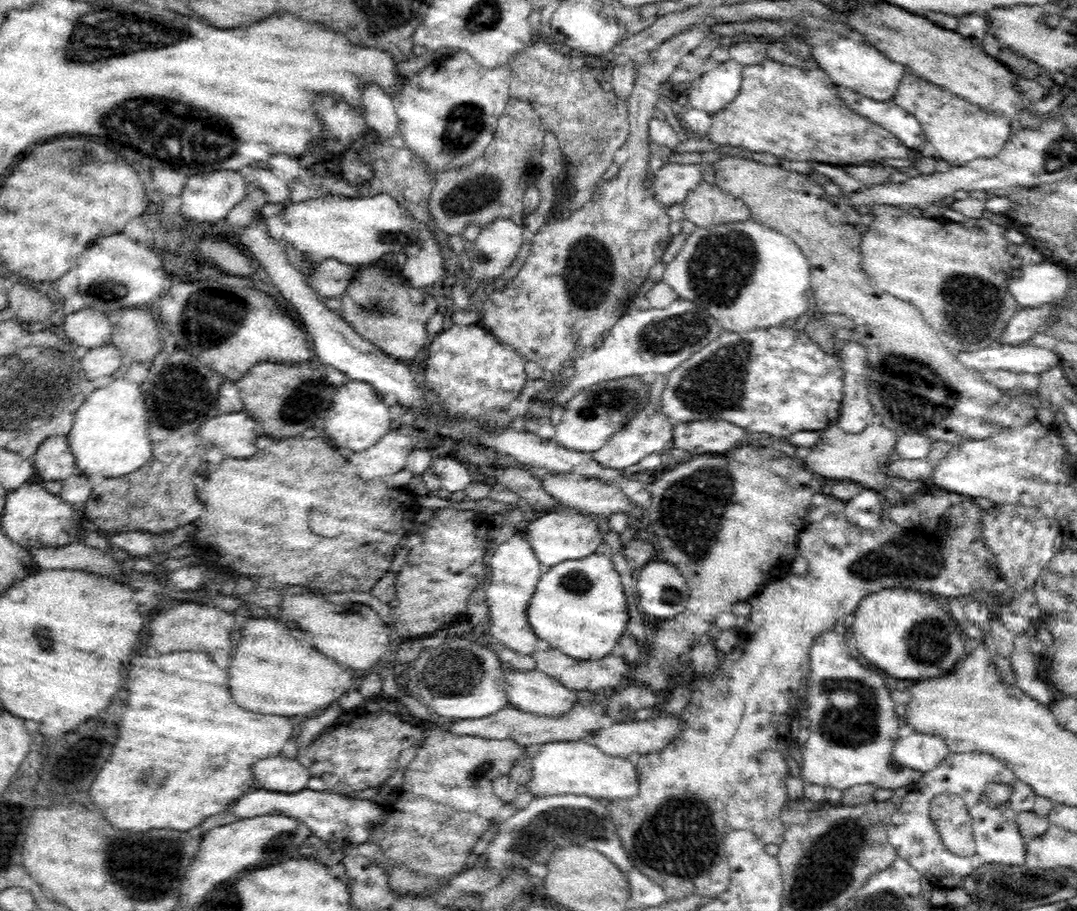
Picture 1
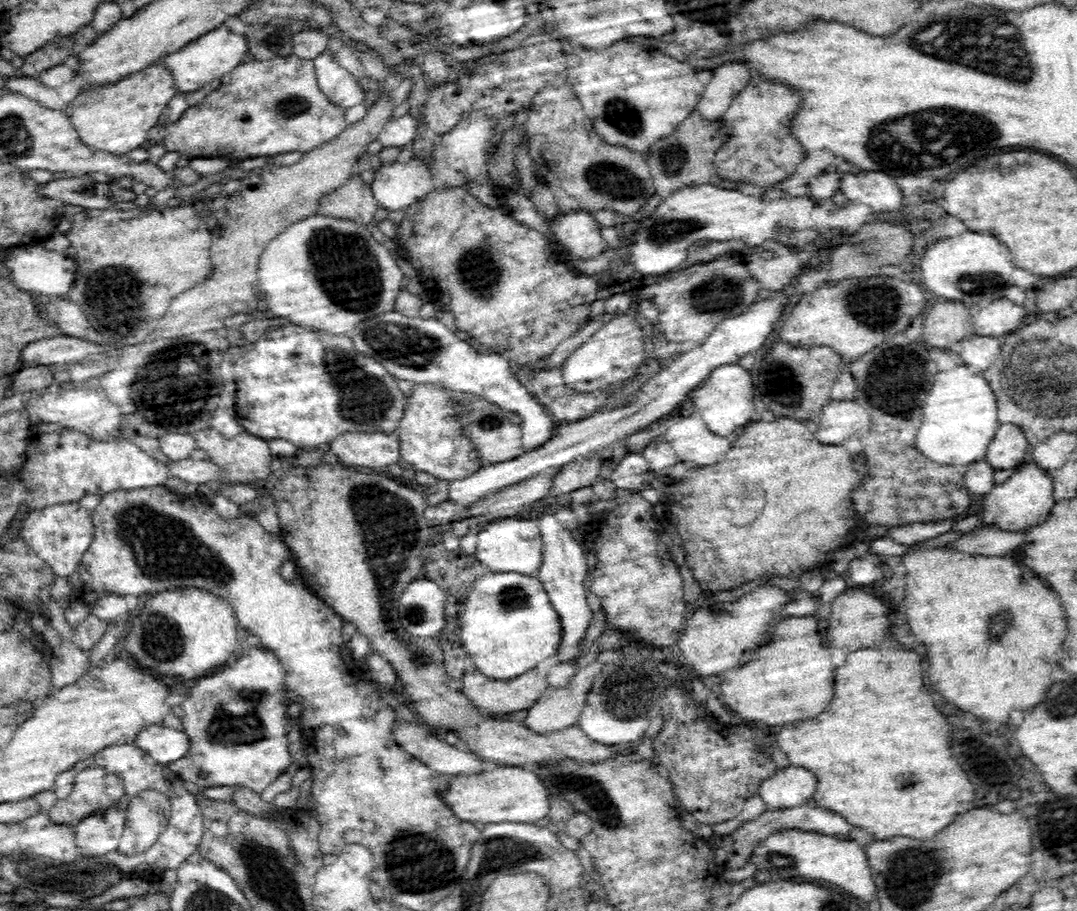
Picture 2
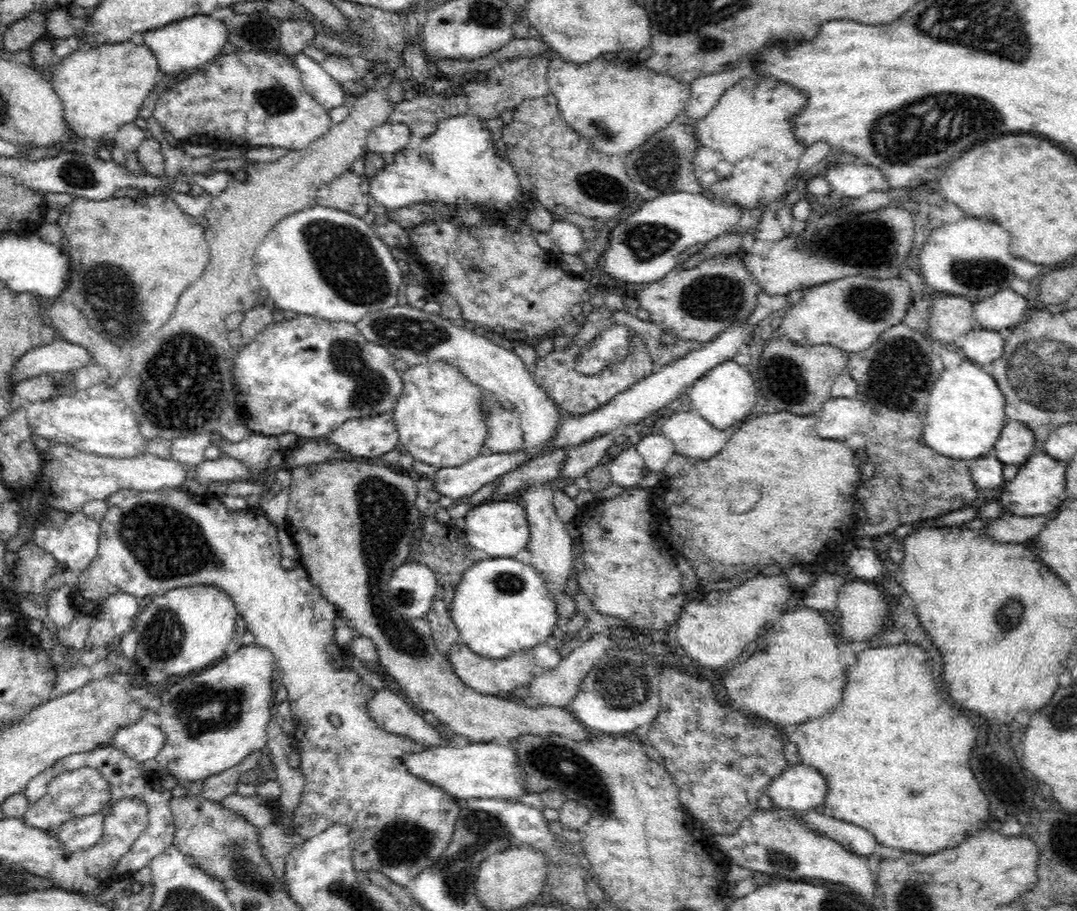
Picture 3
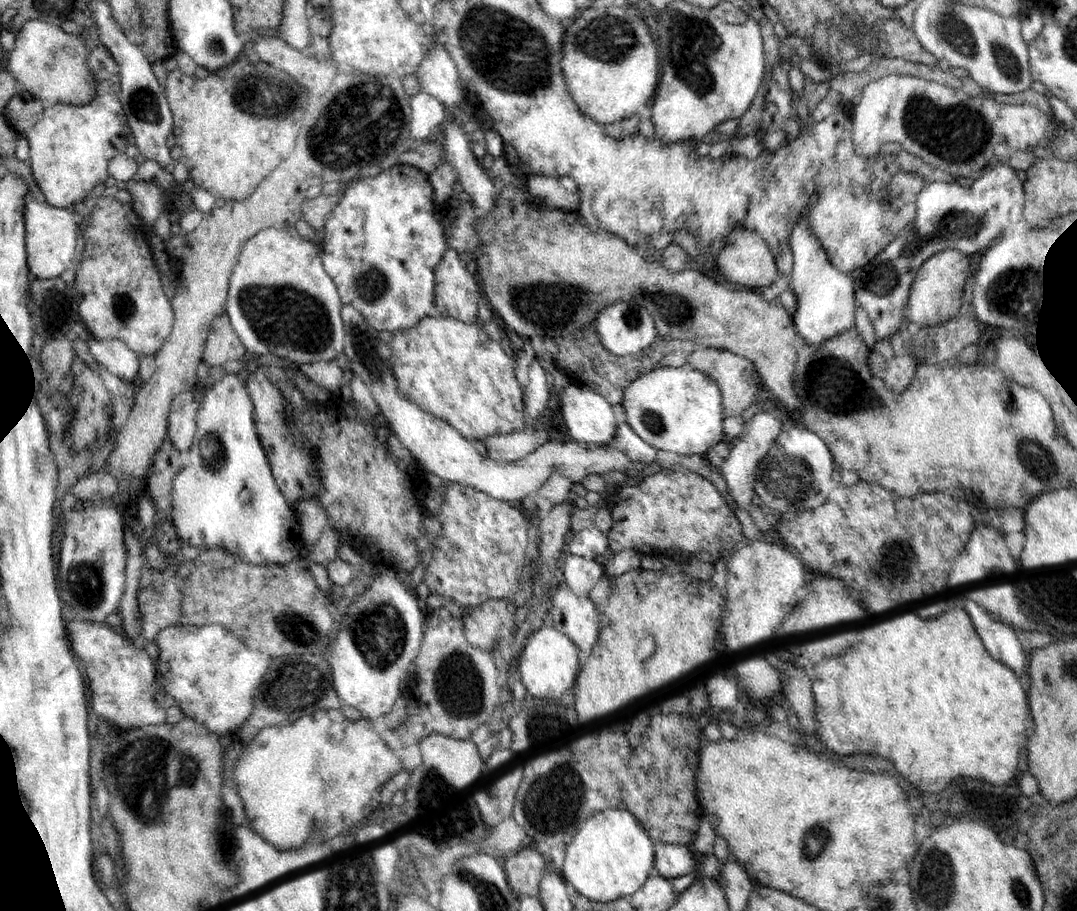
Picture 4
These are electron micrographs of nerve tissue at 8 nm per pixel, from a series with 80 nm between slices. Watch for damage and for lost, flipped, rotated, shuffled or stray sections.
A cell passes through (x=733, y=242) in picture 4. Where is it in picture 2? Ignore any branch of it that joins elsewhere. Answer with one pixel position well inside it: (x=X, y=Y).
(x=413, y=741)

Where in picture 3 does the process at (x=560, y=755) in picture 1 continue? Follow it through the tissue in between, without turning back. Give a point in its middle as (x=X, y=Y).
(x=486, y=771)

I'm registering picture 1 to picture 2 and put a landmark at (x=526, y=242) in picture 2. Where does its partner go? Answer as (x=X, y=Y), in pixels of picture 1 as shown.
(x=549, y=245)

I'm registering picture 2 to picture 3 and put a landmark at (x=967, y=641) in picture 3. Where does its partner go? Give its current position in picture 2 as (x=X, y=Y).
(x=957, y=641)

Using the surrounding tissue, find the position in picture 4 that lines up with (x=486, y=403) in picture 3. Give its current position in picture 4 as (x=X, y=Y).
(x=469, y=425)

